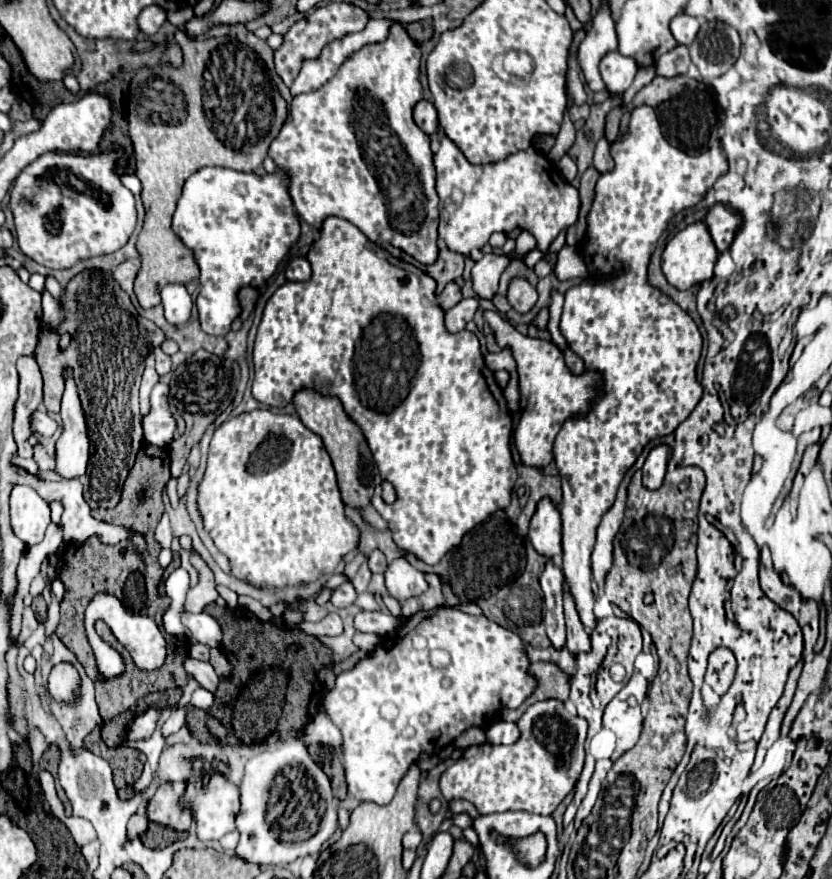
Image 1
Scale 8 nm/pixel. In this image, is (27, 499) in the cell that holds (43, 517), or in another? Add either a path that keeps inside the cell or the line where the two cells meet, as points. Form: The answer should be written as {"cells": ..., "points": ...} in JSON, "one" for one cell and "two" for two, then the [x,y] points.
{"cells":"one","points":[[32,511]]}

